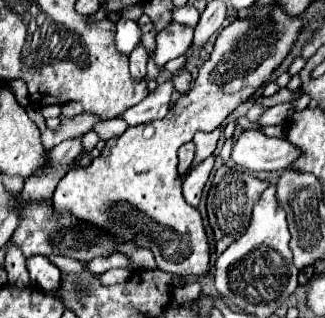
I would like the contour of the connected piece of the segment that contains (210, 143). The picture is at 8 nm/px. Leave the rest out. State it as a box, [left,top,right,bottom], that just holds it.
[193,127,221,165]

